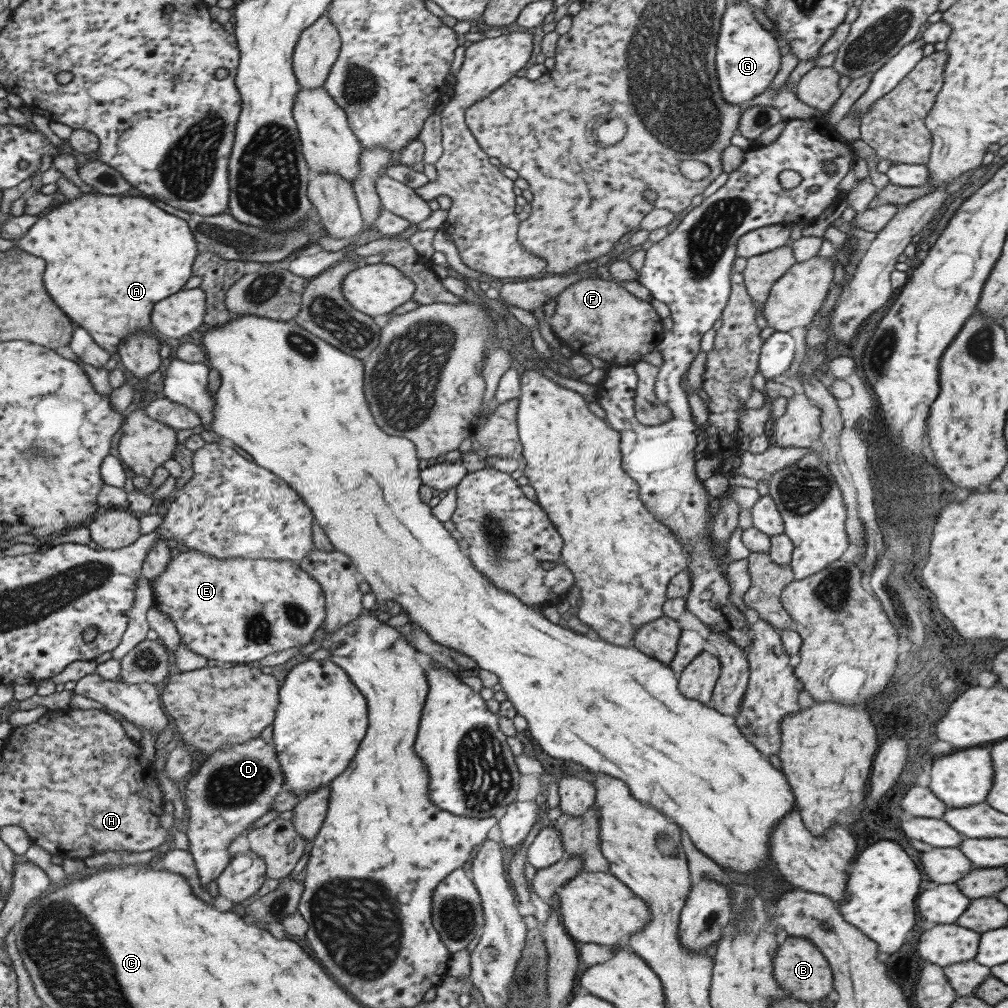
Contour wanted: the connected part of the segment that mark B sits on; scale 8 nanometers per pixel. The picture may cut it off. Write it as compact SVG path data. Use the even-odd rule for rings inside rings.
M786 937L785 942L776 948L775 955L772 956L772 967L777 986L793 1000L810 1003L827 996L827 993L833 990L833 976L825 958L817 947L811 946L811 942L805 938Z

